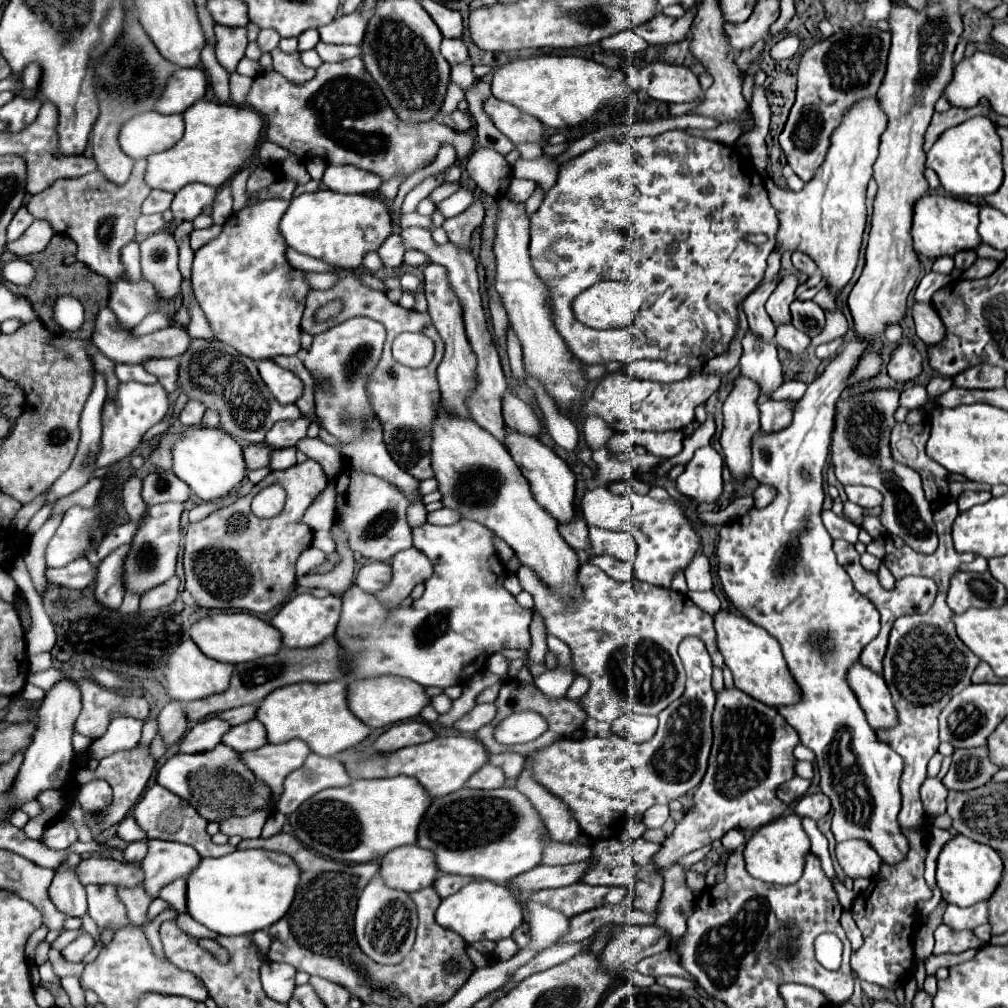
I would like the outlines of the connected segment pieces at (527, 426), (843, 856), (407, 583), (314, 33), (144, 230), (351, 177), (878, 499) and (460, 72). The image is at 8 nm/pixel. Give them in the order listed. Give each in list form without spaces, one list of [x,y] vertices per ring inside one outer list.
[[[506,392],[502,396],[502,416],[508,428],[514,428],[528,436],[538,436],[540,422],[536,420],[530,406],[526,406],[520,398],[516,398],[512,392]]]
[[[846,840],[836,846],[836,858],[850,878],[874,878],[882,860],[866,840]]]
[[[416,548],[402,550],[392,560],[392,580],[374,596],[384,608],[396,608],[406,596],[410,596],[412,588],[428,580],[430,574],[432,564],[422,552]]]
[[[306,30],[306,32],[298,38],[298,52],[312,50],[318,42],[320,42],[320,32],[318,32],[318,30]]]
[[[152,214],[152,216],[140,216],[136,220],[136,232],[138,234],[144,234],[144,236],[150,236],[158,230],[164,228],[164,220],[162,220],[162,214]]]
[[[328,166],[322,184],[336,192],[364,194],[364,192],[376,192],[382,180],[374,172],[366,172],[356,166]]]
[[[846,486],[846,494],[848,500],[862,506],[862,508],[874,508],[874,506],[882,506],[884,498],[876,488],[870,486]]]
[[[472,64],[452,66],[452,82],[458,84],[464,92],[470,90],[472,86],[476,86],[476,84],[478,84],[478,78],[476,78],[474,72],[472,72]]]

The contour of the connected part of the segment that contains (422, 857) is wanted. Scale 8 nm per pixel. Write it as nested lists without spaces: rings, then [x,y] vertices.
[[[412,844],[404,848],[394,848],[380,862],[378,876],[388,884],[388,888],[400,888],[402,892],[416,892],[420,888],[432,886],[438,868],[432,852]]]

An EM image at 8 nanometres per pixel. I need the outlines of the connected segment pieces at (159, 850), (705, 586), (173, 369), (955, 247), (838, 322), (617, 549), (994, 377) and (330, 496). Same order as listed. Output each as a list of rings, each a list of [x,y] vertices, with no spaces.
[[[148,840],[148,854],[142,860],[146,892],[156,898],[160,888],[176,878],[186,878],[200,862],[192,846],[180,842]]]
[[[704,554],[696,556],[696,560],[692,560],[688,565],[688,590],[712,590],[712,570],[710,570],[710,562]]]
[[[166,358],[166,360],[148,360],[144,364],[144,368],[152,374],[158,376],[158,382],[166,388],[166,392],[176,392],[180,388],[180,380],[178,380],[178,366],[180,360],[178,358]]]
[[[924,196],[924,200],[916,202],[914,208],[914,222],[912,222],[912,238],[914,250],[926,258],[940,258],[940,256],[954,256],[964,248],[978,248],[978,222],[980,222],[978,206],[954,198],[954,196]]]
[[[840,310],[826,312],[826,326],[818,336],[811,338],[811,345],[817,347],[824,342],[832,342],[838,336],[844,336],[848,332],[848,322]]]
[[[590,526],[590,542],[592,542],[592,556],[608,554],[626,562],[634,562],[636,556],[636,542],[626,532],[612,532],[604,528]]]
[[[976,364],[956,376],[956,388],[974,388],[974,390],[996,390],[1004,388],[1006,372],[992,364]]]
[[[334,480],[328,482],[326,490],[318,496],[318,500],[306,510],[302,522],[306,522],[312,530],[330,530],[336,520],[336,492]]]

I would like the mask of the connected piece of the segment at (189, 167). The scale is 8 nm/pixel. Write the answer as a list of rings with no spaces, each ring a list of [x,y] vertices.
[[[198,100],[182,116],[186,124],[184,136],[170,150],[146,158],[148,168],[144,180],[150,188],[178,192],[190,182],[202,182],[218,188],[224,180],[236,174],[242,164],[254,154],[258,136],[262,132],[260,114],[248,106]]]

